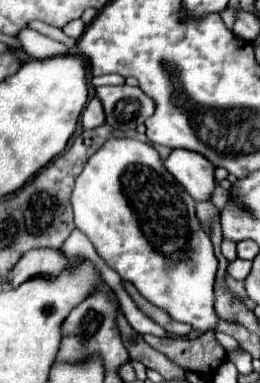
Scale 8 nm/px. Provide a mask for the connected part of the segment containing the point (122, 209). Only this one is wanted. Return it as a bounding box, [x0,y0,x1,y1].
[71,138,219,332]

